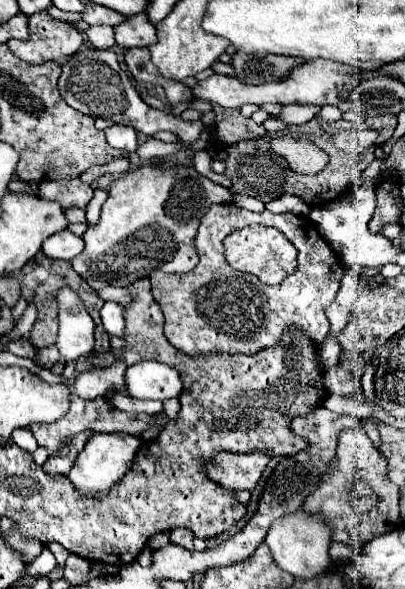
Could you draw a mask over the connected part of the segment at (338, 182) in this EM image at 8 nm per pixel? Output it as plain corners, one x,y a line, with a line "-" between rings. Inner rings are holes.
270,134
258,138
258,140
246,140
246,142
238,142
234,146
228,148
228,158
226,158
226,176
230,178
232,186
230,192
234,196
238,194
246,194
246,196
254,196
260,198
264,204
270,200
276,200
284,194
292,194
302,198
308,206
320,206
326,204
338,196
342,196
350,186
356,184
356,180
360,178
362,170
374,160
372,150
362,154
362,156
350,156
338,148
328,148
328,156
330,162
326,164
326,168
314,176
302,176
296,174
294,170
290,170
290,166
284,162
282,156
274,154
272,160
272,148
270,148

